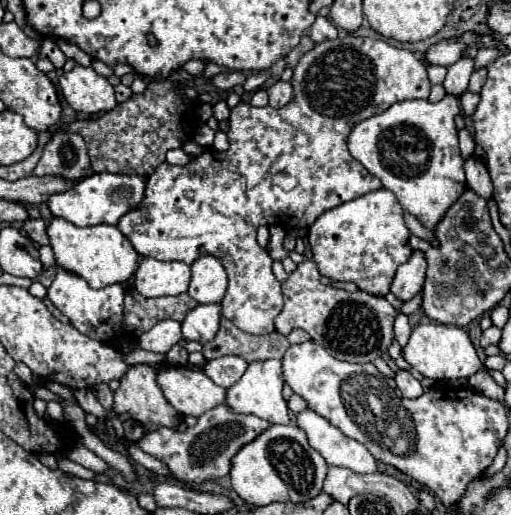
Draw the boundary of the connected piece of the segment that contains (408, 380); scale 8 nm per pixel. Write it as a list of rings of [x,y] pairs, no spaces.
[[[400,370],[400,372],[396,372],[394,380],[396,380],[396,384],[398,384],[402,396],[406,396],[406,398],[418,398],[418,396],[422,394],[422,386],[420,386],[420,382],[418,382],[410,372]]]

